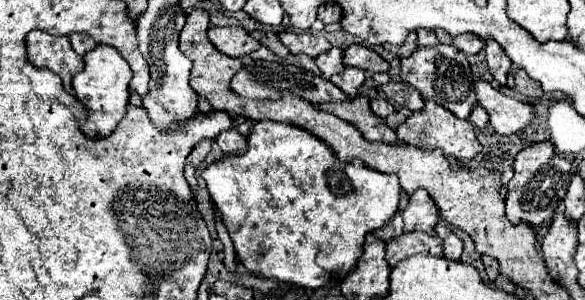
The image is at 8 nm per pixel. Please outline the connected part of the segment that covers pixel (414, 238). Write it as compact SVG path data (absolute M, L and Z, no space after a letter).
M413 231L413 233L401 233L399 237L385 243L387 247L387 263L395 267L401 259L413 255L413 253L429 253L429 255L443 255L443 241L437 235Z

